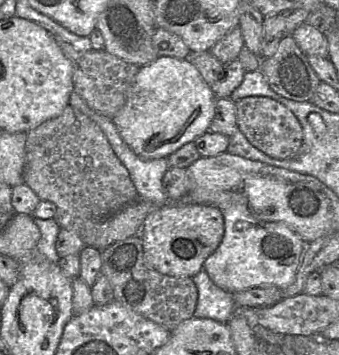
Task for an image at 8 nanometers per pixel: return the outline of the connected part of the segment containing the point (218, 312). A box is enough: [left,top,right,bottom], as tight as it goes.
[192,269,235,323]

